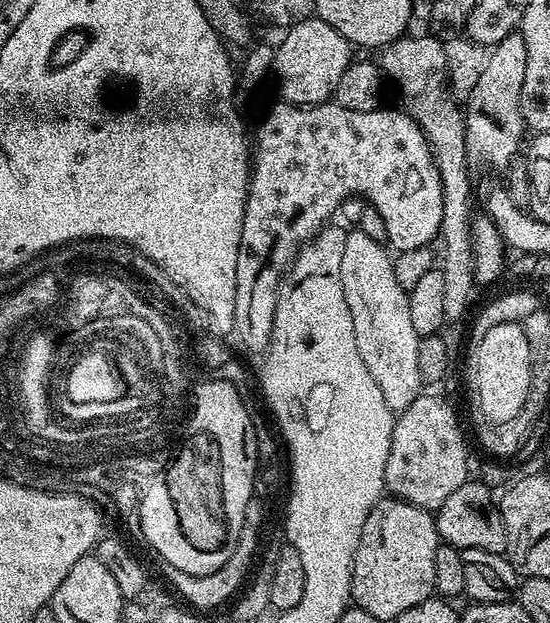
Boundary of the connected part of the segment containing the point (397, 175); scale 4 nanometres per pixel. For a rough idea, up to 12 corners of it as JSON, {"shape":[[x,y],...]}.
{"shape":[[277,104],[258,130],[233,333],[261,355],[296,248],[364,198],[397,253],[444,209],[401,109]]}

